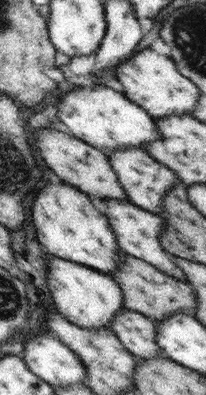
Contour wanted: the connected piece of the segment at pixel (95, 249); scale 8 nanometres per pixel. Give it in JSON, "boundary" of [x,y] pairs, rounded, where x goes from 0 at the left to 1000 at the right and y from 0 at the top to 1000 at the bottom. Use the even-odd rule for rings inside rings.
{"boundary":[[[316,461],[233,463],[150,509],[150,554],[218,635],[296,656],[549,696],[607,643],[573,623],[529,554],[451,501]]]}

